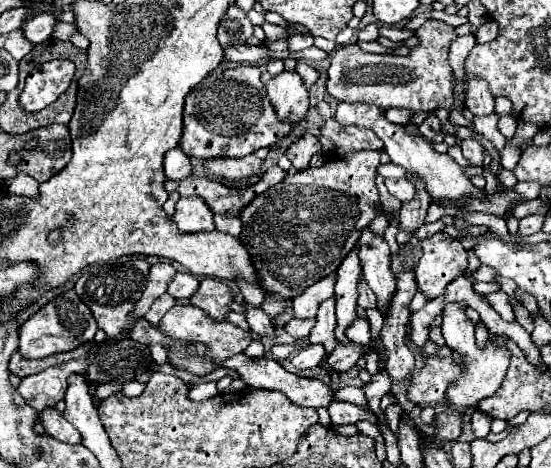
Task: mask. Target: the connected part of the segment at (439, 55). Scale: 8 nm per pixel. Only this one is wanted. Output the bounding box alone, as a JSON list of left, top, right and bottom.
[327,20,457,112]

